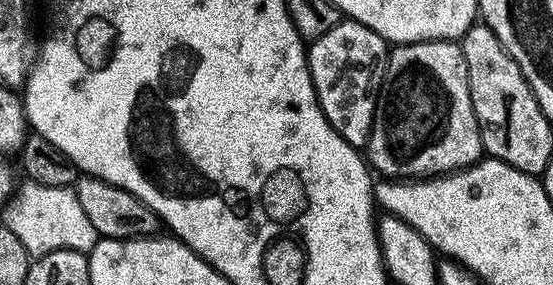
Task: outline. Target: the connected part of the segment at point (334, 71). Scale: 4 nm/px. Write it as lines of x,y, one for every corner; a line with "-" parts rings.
339,20
328,32
313,39
306,51
314,91
328,124
332,124
332,128
336,128
336,132
355,148
365,147
370,138
376,113
375,99
386,80
387,61
386,39
353,20

